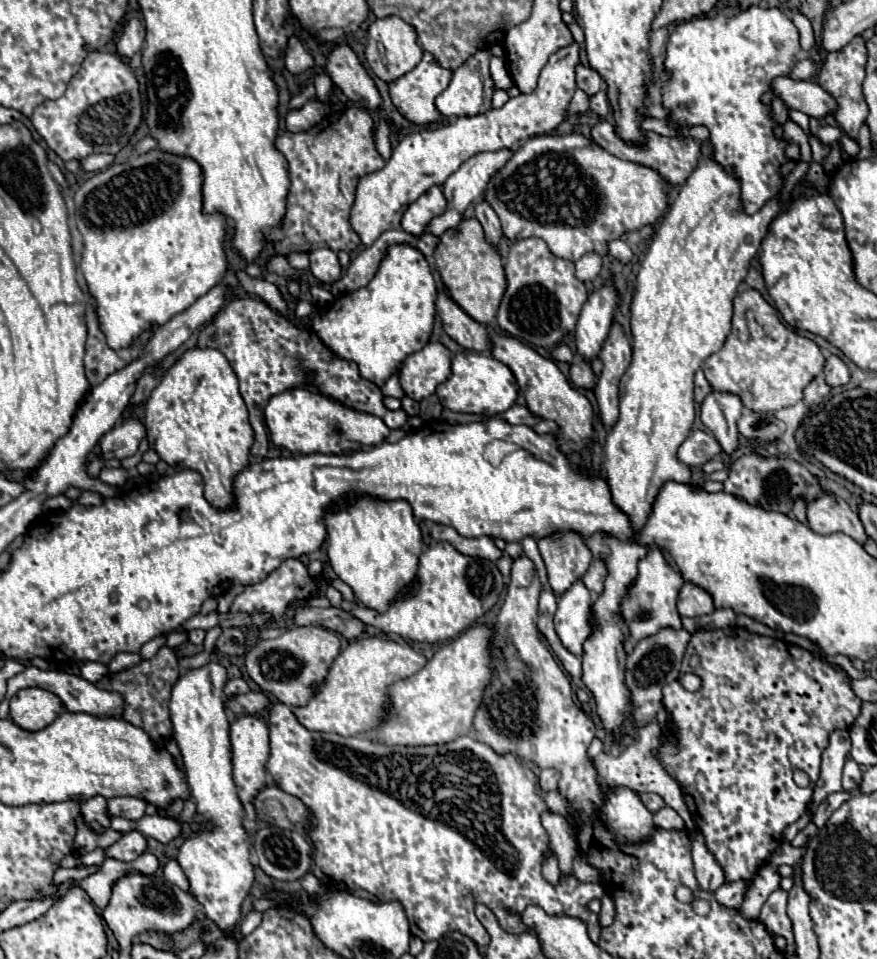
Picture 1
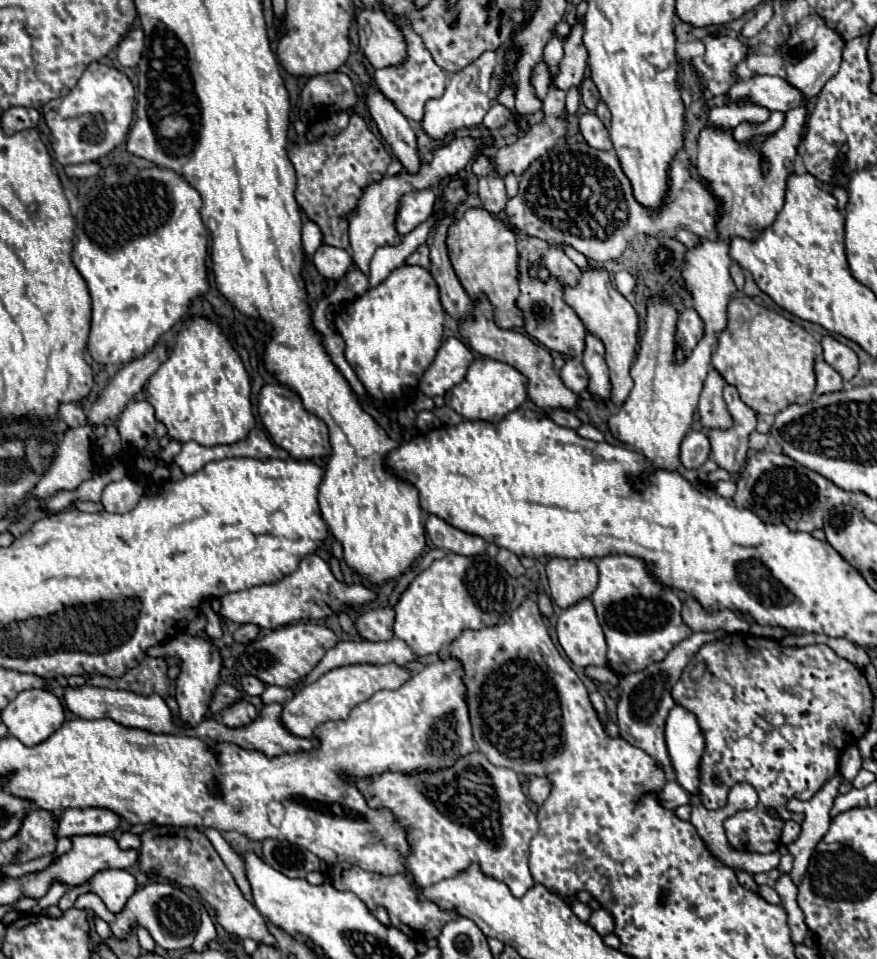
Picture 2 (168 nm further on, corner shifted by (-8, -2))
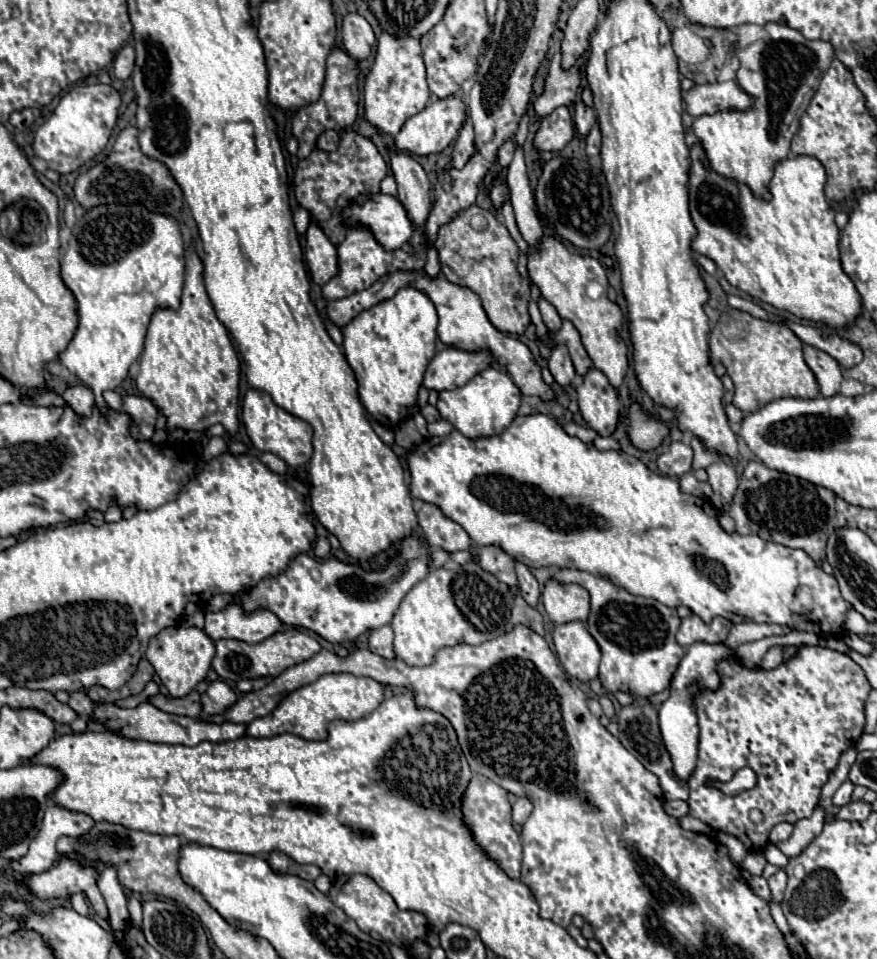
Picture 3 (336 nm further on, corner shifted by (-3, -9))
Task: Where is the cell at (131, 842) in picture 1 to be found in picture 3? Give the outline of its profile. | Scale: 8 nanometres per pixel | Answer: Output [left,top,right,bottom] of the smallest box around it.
[27,857,109,919]

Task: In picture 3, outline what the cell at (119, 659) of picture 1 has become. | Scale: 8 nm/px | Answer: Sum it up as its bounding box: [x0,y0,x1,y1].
[145,627,215,697]

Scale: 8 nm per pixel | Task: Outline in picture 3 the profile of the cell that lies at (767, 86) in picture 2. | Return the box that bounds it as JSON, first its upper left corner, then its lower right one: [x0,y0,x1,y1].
[683,81,753,117]

